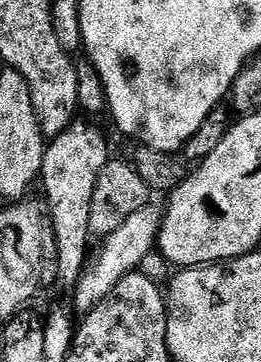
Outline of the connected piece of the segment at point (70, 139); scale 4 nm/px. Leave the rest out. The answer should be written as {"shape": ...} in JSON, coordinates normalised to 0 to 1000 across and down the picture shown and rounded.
{"shape":[[[299,326],[264,343],[241,370],[199,378],[176,395],[172,434],[161,448],[161,470],[149,489],[149,517],[172,528],[169,572],[180,577],[180,608],[195,622],[195,685],[218,693],[218,762],[264,793],[291,798],[310,776],[310,754],[333,738],[333,715],[345,710],[341,663],[349,666],[349,547],[364,547],[364,503],[379,481],[395,481],[395,459],[410,459],[425,439],[418,398],[402,376],[337,329]]]}

